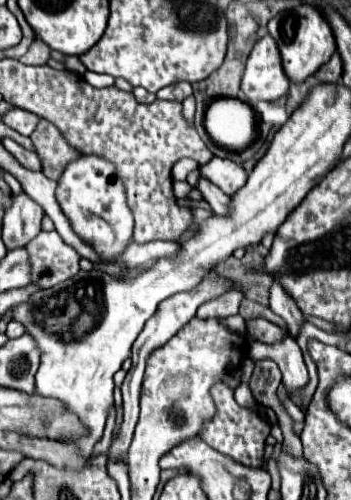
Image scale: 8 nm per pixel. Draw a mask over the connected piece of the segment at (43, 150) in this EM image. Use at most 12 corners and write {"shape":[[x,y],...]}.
{"shape":[[46,120],[30,138],[42,160],[42,174],[58,180],[78,158],[74,148]]}

